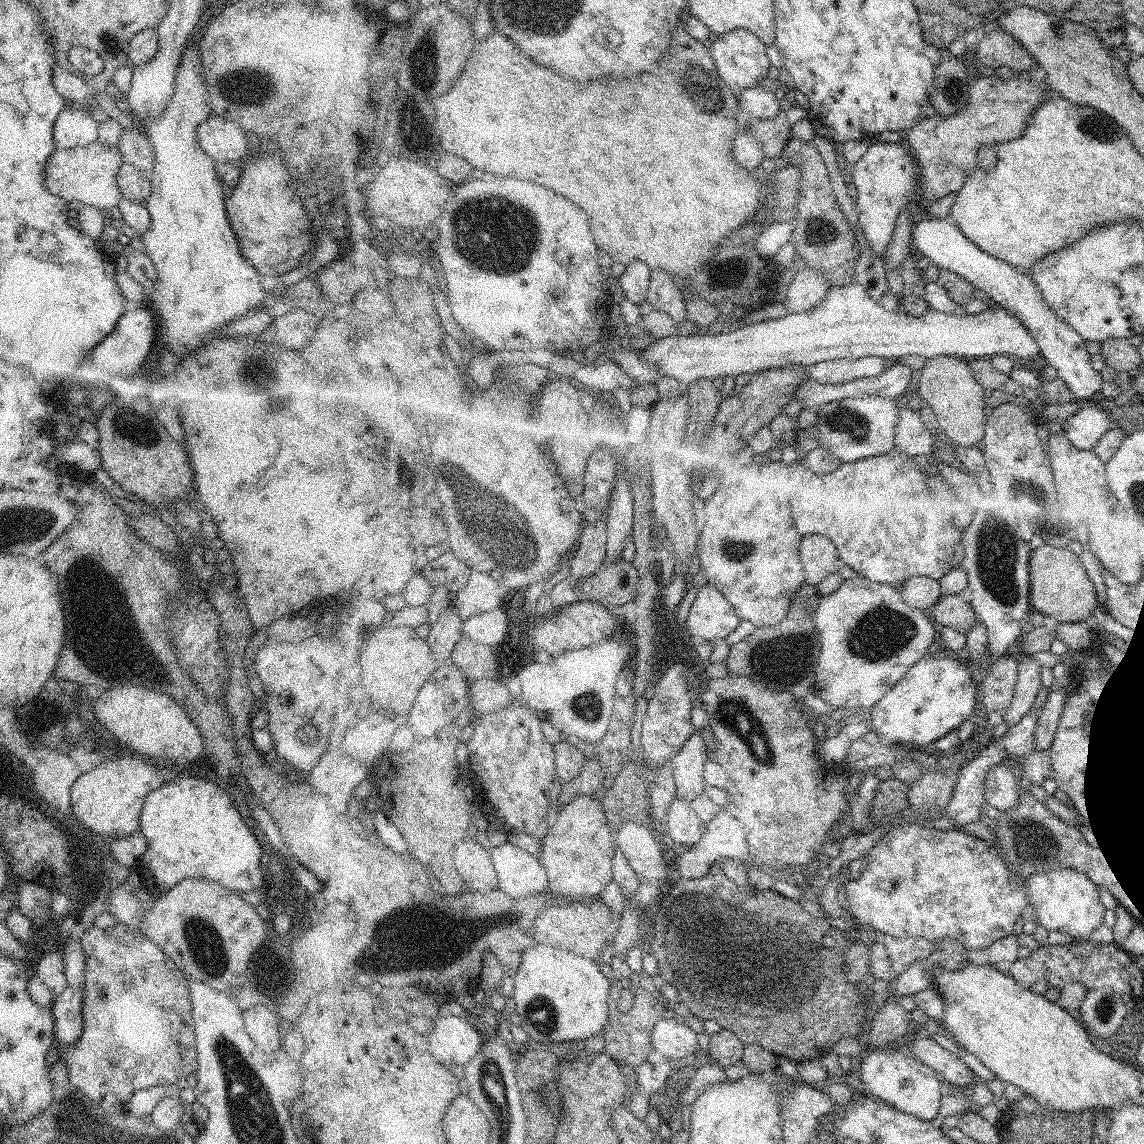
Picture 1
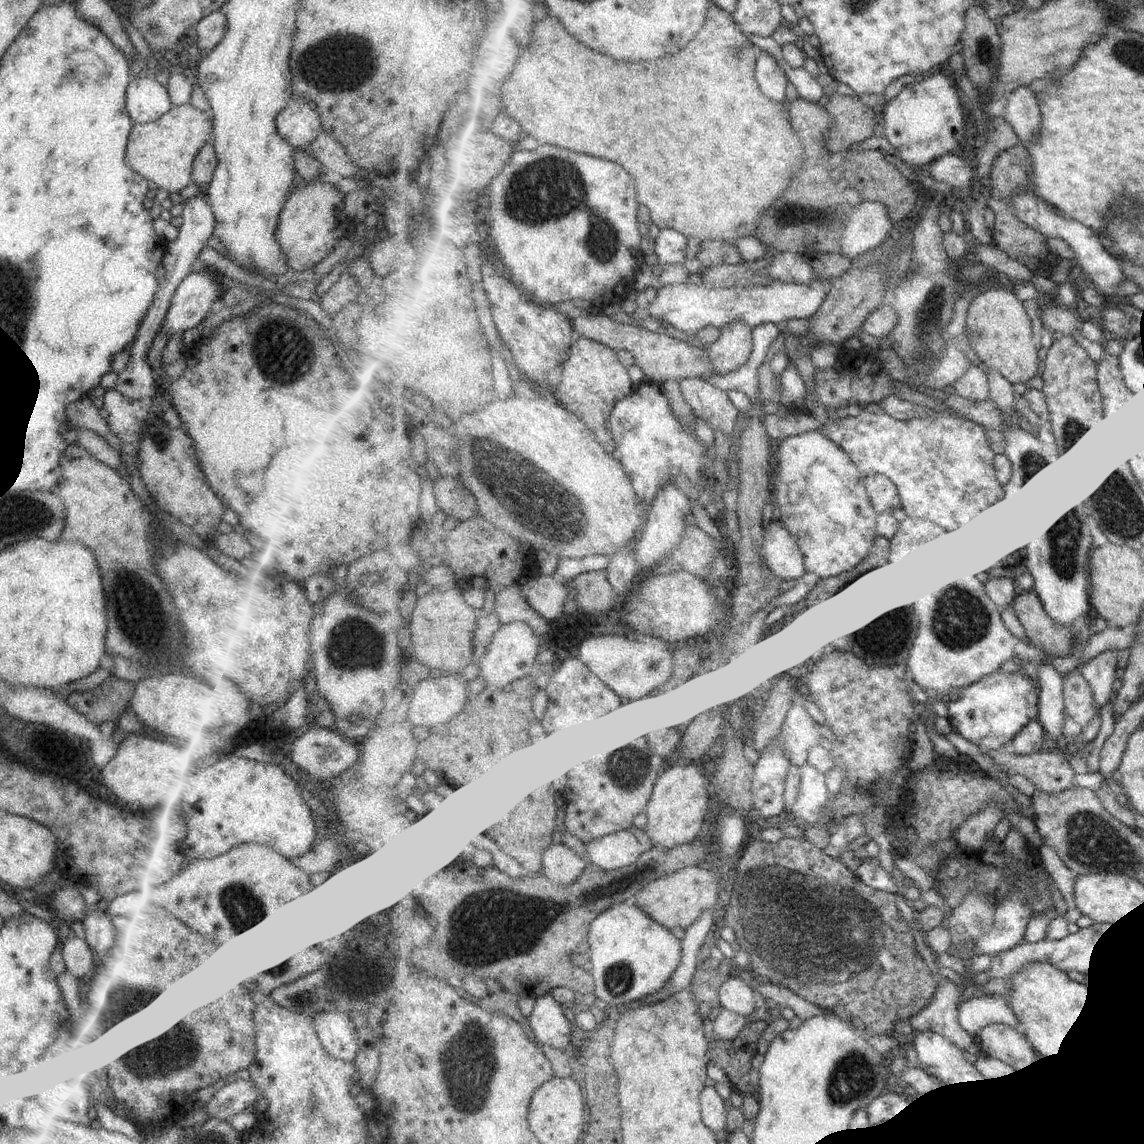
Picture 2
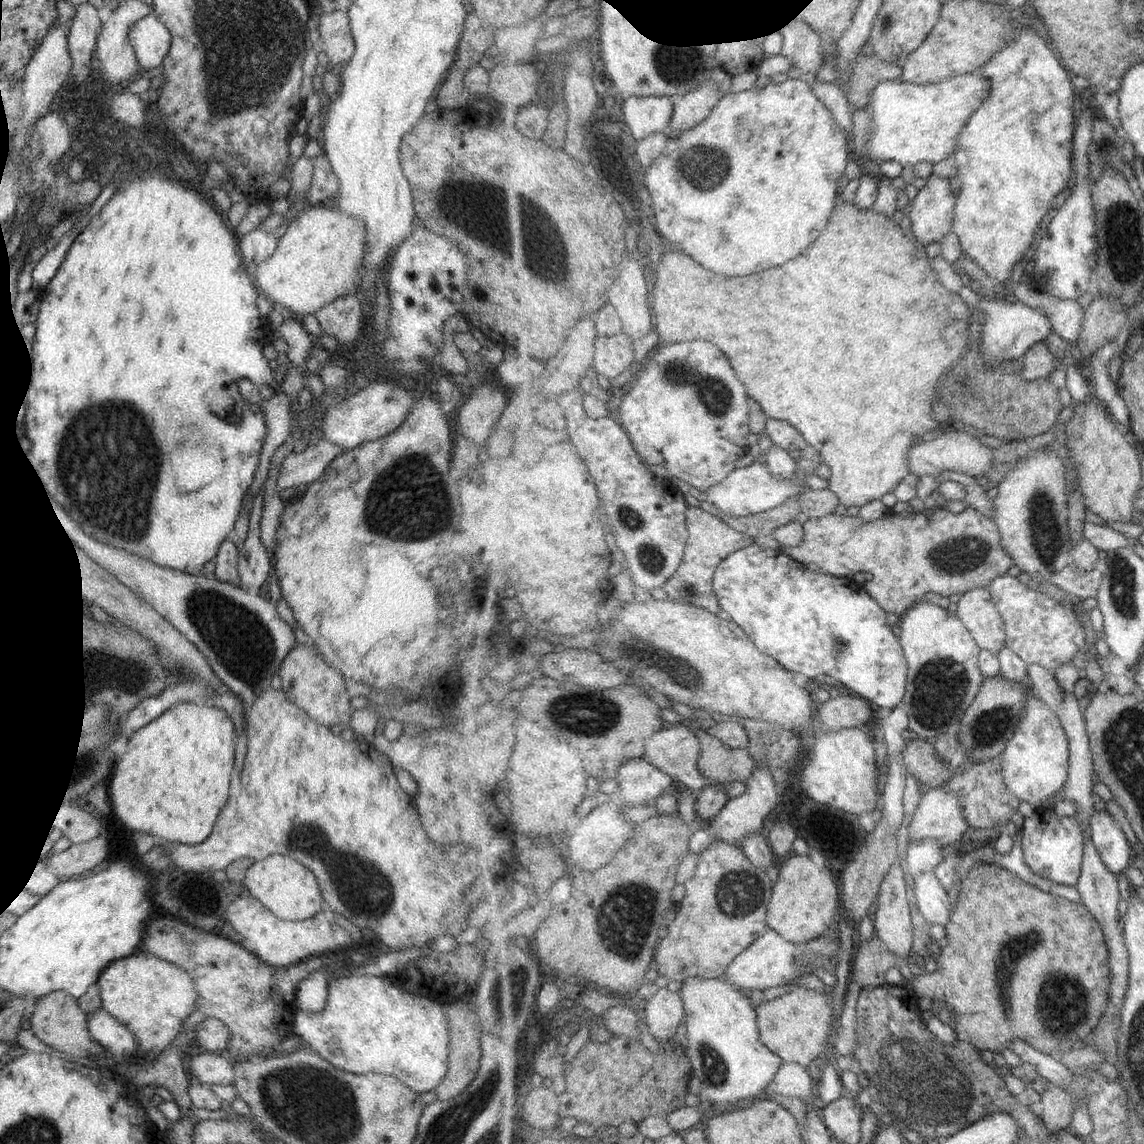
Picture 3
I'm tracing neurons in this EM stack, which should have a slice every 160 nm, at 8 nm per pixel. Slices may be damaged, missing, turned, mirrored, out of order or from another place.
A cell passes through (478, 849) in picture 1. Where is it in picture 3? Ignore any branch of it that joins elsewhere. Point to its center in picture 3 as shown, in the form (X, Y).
(665, 1013)

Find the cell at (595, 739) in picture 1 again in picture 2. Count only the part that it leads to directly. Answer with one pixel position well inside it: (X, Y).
(634, 669)

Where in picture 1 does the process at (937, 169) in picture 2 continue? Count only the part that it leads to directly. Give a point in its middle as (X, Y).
(940, 240)

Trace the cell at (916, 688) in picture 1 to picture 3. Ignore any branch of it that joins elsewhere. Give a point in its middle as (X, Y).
(1050, 847)

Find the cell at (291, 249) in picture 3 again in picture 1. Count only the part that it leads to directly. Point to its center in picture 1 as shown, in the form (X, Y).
(84, 176)

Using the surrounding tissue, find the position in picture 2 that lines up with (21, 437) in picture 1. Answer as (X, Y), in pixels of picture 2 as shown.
(39, 434)

